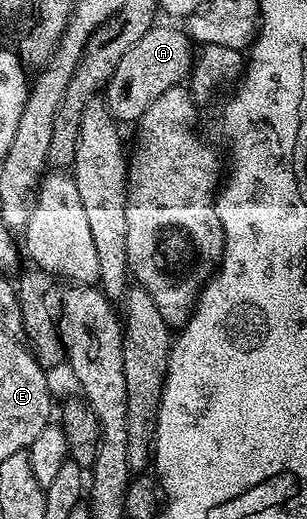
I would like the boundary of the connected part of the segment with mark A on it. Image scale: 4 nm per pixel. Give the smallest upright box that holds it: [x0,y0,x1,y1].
[103,23,195,122]

